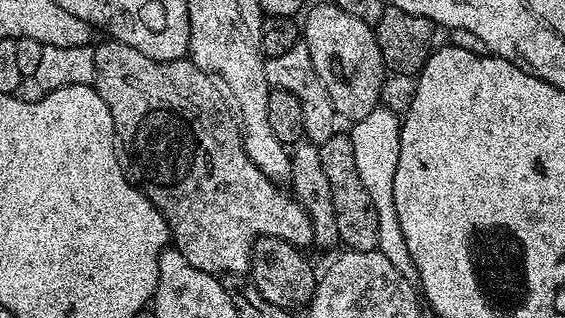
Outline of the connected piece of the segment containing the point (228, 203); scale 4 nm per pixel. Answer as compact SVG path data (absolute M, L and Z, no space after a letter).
M110 38L96 43L94 50L97 74L93 86L101 94L105 106L109 106L109 114L113 114L123 173L166 218L173 247L189 266L197 266L197 270L220 278L246 273L251 266L251 248L260 236L276 236L300 250L306 249L306 244L314 245L309 214L305 214L290 191L282 192L279 189L282 187L261 174L249 158L243 145L240 121L212 73L201 71L187 58L154 60L141 54L141 50L133 50L133 46Z

